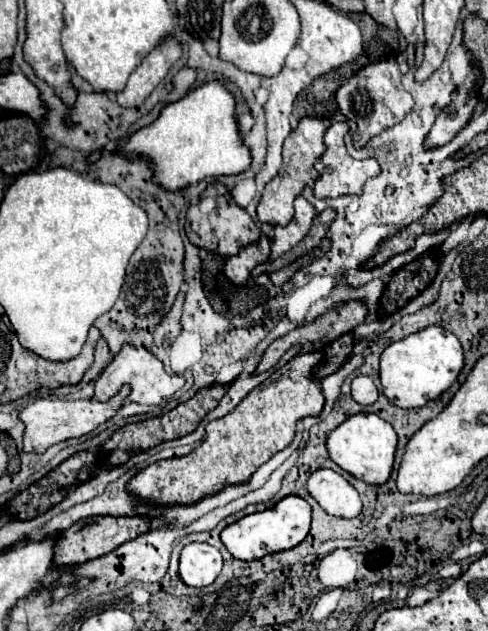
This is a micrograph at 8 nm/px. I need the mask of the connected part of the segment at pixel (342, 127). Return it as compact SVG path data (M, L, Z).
M332 123L330 129L324 135L324 143L326 143L326 153L320 157L320 161L316 163L316 169L320 173L320 177L316 179L314 185L314 195L318 199L332 199L332 197L340 197L340 195L360 195L362 187L366 183L366 179L380 175L380 165L378 161L358 161L354 157L348 155L346 145L344 145L344 135L348 133L348 123Z

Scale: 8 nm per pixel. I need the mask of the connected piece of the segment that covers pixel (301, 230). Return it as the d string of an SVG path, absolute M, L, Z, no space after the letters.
M302 195L296 197L294 209L296 209L296 215L294 215L294 219L286 227L280 227L280 225L274 227L276 237L272 241L272 255L270 255L270 259L278 259L282 253L290 251L296 243L300 243L300 239L308 233L308 229L312 227L312 221L316 219L314 207Z

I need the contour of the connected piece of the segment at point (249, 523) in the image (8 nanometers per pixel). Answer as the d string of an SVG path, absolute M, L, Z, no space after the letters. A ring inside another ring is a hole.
M288 495L272 509L246 515L222 531L222 543L240 561L256 561L270 553L280 553L296 547L310 531L310 505L296 495Z

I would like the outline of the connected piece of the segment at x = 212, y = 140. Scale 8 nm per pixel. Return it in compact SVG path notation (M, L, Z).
M208 81L186 97L164 105L156 121L128 137L124 151L142 155L152 169L152 183L166 191L186 189L206 177L238 175L252 163L252 151L238 131L236 99L222 81Z

